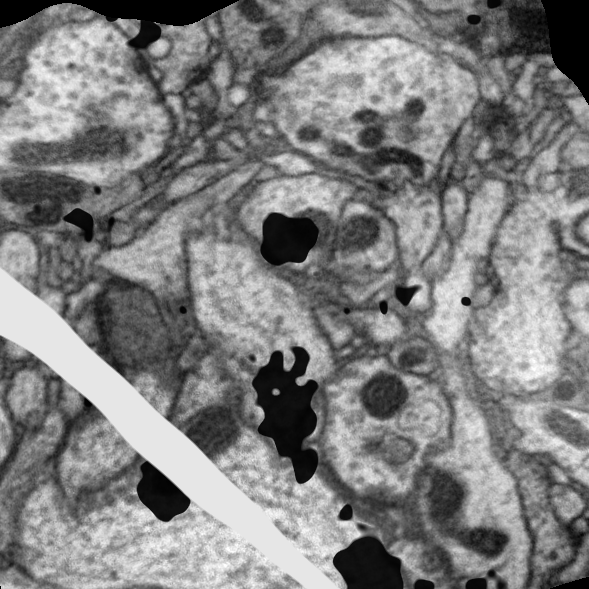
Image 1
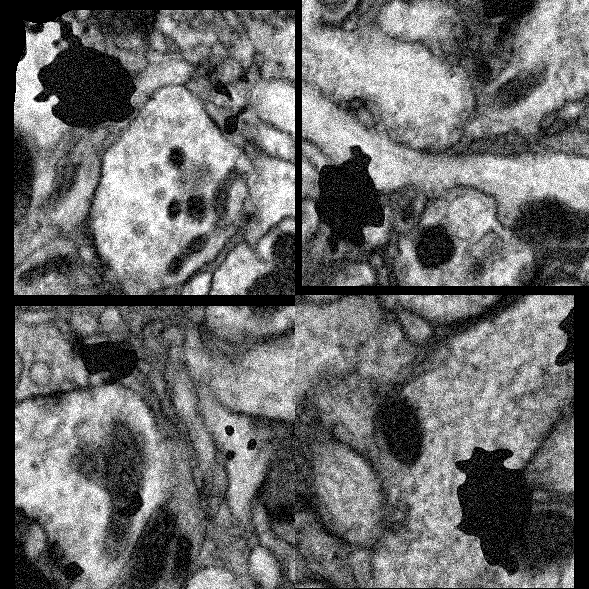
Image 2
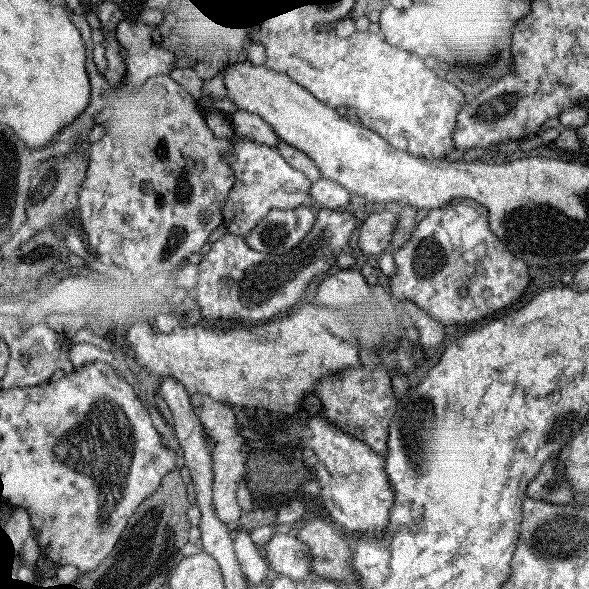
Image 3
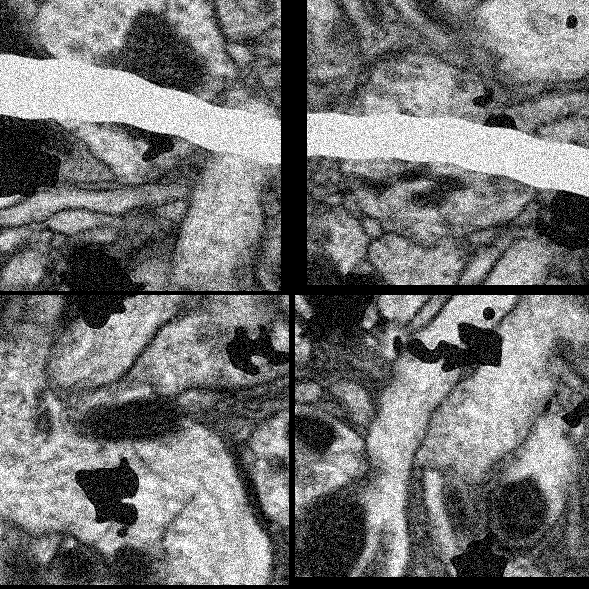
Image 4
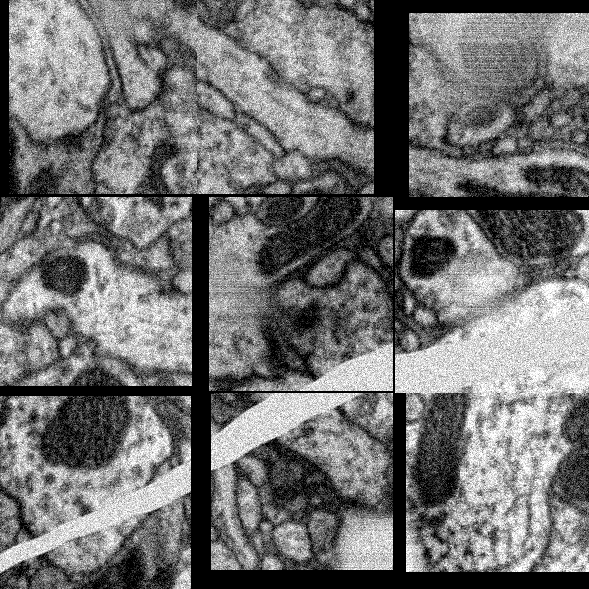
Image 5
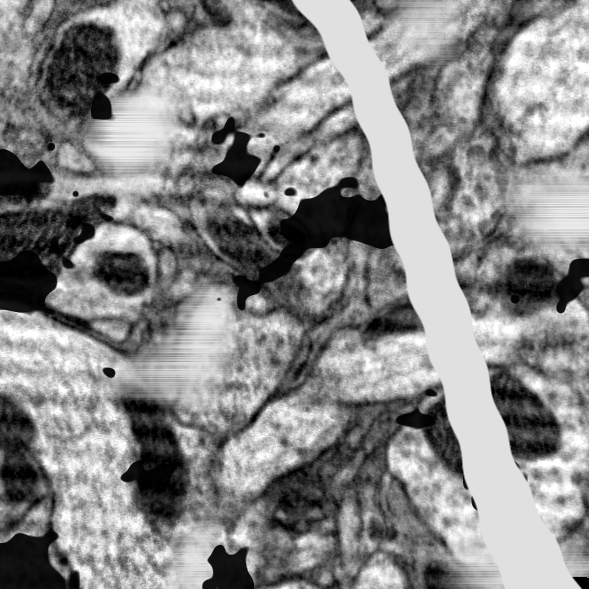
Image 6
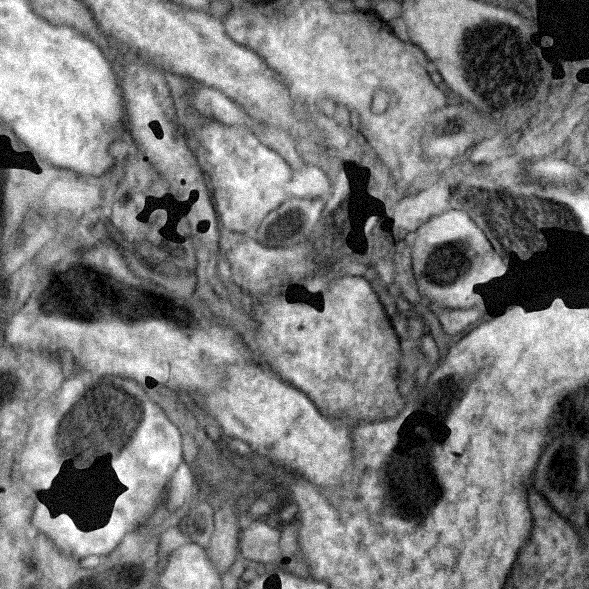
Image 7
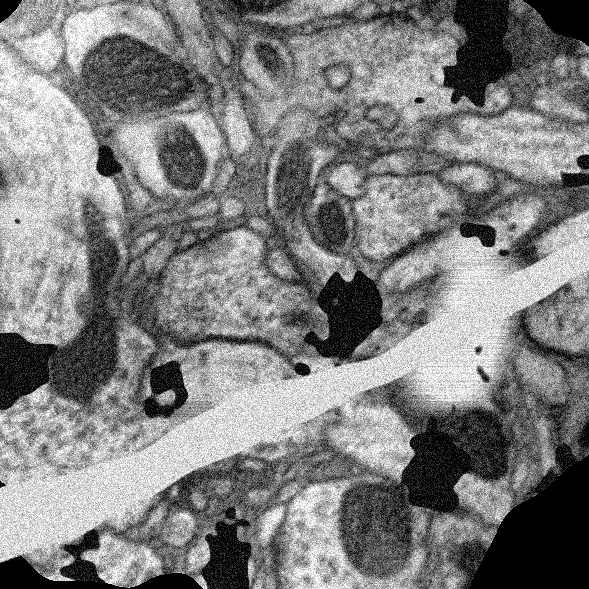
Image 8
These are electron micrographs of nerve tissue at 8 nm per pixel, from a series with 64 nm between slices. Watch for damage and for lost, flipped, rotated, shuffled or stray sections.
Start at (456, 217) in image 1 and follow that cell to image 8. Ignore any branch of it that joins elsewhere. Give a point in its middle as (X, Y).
(476, 179)

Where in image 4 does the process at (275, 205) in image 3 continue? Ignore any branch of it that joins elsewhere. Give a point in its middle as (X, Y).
(418, 277)

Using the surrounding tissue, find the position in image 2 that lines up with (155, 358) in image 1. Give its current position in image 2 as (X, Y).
(310, 461)

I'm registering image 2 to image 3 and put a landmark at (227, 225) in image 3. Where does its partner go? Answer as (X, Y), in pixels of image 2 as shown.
(240, 234)

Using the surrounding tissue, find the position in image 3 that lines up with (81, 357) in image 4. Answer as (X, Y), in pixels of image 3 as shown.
(353, 494)

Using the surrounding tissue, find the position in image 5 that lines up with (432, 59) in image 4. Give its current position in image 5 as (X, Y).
(87, 174)

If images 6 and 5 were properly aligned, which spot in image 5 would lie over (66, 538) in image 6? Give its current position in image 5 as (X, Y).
(537, 536)

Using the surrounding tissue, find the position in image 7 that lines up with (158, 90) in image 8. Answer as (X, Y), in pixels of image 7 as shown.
(507, 225)

